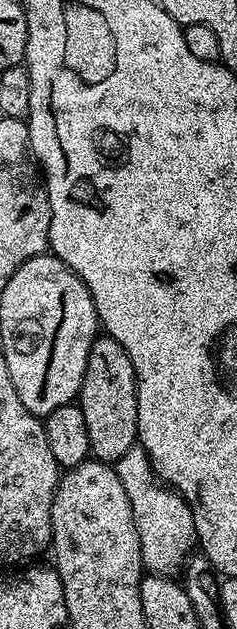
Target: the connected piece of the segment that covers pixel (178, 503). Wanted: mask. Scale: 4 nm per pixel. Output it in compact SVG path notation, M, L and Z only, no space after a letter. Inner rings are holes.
M139 445L127 449L115 466L119 481L123 481L123 490L127 492L127 501L131 501L131 513L139 529L144 570L154 575L176 576L184 568L185 560L194 554L197 543L195 521L187 501L172 487L155 481L149 465L149 454Z

